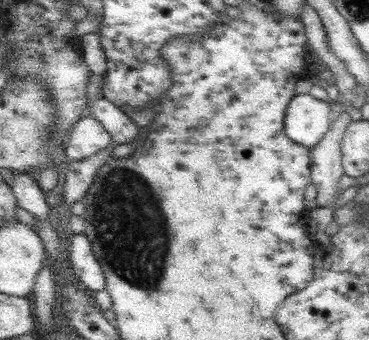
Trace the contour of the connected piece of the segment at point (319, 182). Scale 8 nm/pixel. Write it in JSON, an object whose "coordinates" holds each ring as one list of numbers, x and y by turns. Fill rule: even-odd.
{"coordinates":[[344,111,336,115,330,132,311,149,313,151,313,183,317,189,316,200,320,207,339,205,338,183,345,174,341,163,341,143,351,119]]}

